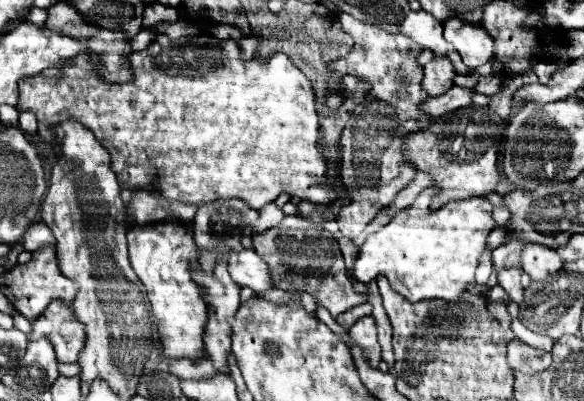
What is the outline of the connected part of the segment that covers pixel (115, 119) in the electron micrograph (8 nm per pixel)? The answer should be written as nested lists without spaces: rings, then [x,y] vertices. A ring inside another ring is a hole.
[[[157,35],[155,41],[145,47],[143,51],[135,51],[133,55],[129,55],[129,65],[131,65],[131,73],[133,73],[133,81],[129,83],[105,83],[95,75],[95,67],[97,63],[87,55],[79,55],[73,59],[71,65],[65,67],[53,67],[43,71],[37,77],[31,79],[23,79],[19,81],[19,101],[17,101],[17,111],[31,111],[35,113],[37,121],[39,121],[39,129],[37,135],[43,143],[55,147],[57,145],[57,137],[53,127],[63,123],[65,119],[75,119],[81,125],[85,125],[87,129],[93,131],[95,139],[109,151],[111,155],[111,167],[117,175],[117,181],[121,187],[127,189],[153,189],[157,193],[161,193],[165,199],[169,201],[181,201],[181,203],[191,203],[191,205],[201,205],[201,203],[211,203],[217,199],[243,199],[249,207],[253,209],[261,209],[263,205],[275,201],[279,197],[279,193],[291,193],[295,199],[299,201],[309,201],[309,203],[317,203],[317,205],[329,205],[335,201],[335,193],[329,189],[327,185],[327,163],[325,159],[319,155],[317,149],[317,139],[321,135],[319,131],[319,115],[315,111],[315,93],[311,89],[311,83],[307,81],[307,77],[291,63],[291,59],[283,53],[275,53],[267,63],[261,61],[243,61],[239,59],[239,49],[237,45],[227,39],[223,43],[217,43],[215,39],[211,39],[209,35],[195,35],[195,37],[185,37],[185,41],[171,41],[167,35]]]

